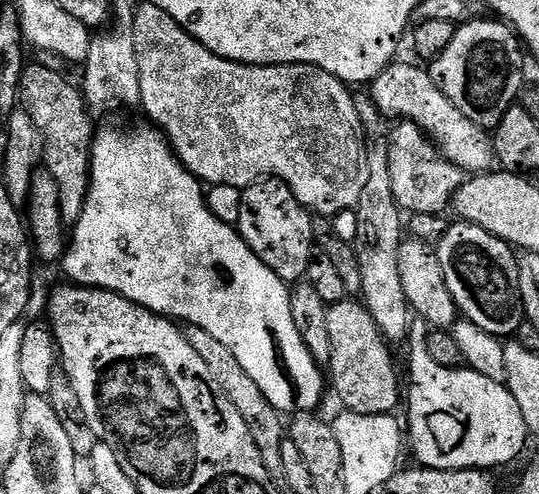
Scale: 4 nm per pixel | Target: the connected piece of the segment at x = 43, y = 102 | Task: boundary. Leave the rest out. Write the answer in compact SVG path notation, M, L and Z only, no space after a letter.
M28 64L21 82L22 108L37 123L43 136L42 164L57 179L63 224L74 227L85 211L91 186L91 145L95 142L96 126L91 126L92 110L80 86L66 81L55 69L47 65Z

